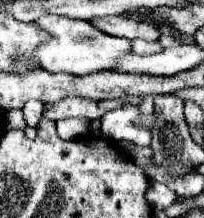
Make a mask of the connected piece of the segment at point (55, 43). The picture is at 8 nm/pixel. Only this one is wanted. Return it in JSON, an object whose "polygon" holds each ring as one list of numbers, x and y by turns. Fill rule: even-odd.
{"polygon":[[43,16,39,18,39,24,53,36,49,42,41,44,35,52,35,60,47,72,67,72,85,76,101,70,113,70,117,60,131,52,131,40,103,34,87,20,73,20,65,16]]}

